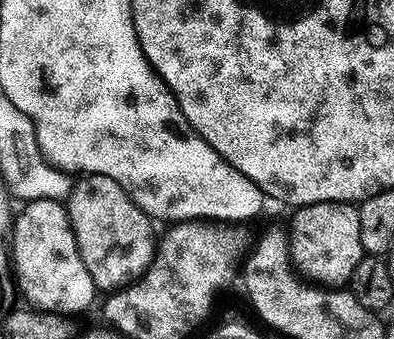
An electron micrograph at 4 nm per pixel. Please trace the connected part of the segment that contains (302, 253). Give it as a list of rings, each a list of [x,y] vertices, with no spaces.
[[[326,201],[325,203],[313,203],[294,210],[289,224],[289,236],[291,239],[291,259],[294,268],[306,280],[320,287],[343,287],[348,284],[357,271],[357,263],[361,263],[364,257],[363,244],[361,243],[361,219],[359,210],[354,204],[340,203],[338,201]]]

